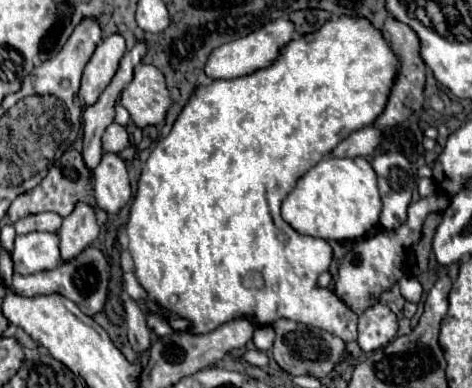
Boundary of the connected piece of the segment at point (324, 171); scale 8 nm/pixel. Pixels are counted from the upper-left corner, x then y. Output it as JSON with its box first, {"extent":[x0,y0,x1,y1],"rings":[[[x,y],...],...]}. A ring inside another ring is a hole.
{"extent":[282,155,382,241],"rings":[[[326,155],[304,175],[304,179],[298,179],[292,193],[282,201],[282,217],[292,229],[300,235],[324,241],[352,241],[364,237],[378,223],[380,209],[382,201],[376,185],[376,173],[364,157],[338,159]]]}

